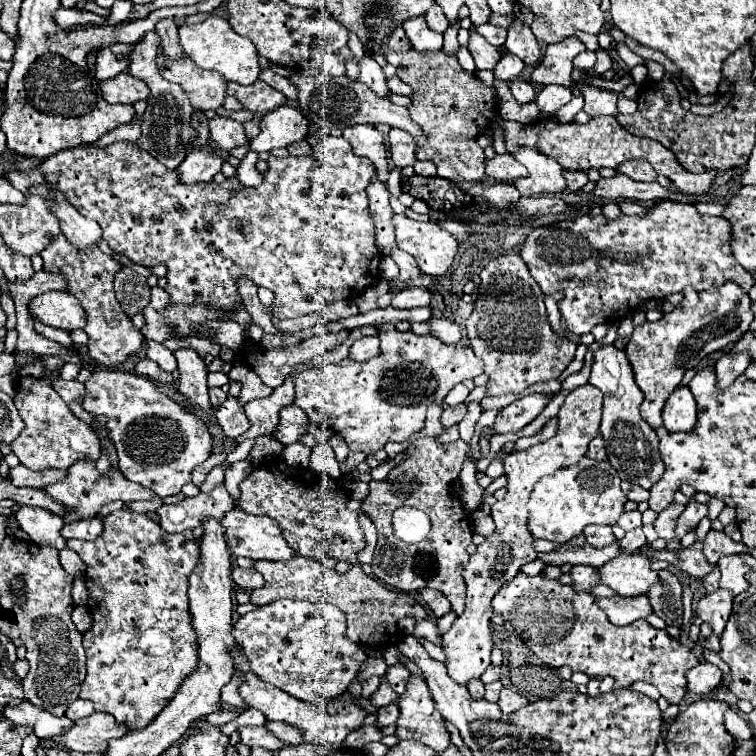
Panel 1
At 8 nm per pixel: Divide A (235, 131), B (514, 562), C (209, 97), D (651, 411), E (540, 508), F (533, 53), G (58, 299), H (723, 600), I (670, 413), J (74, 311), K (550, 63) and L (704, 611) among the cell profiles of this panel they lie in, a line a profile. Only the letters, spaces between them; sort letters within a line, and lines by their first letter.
A
B
C
D
E
F
G J
H L
I
K

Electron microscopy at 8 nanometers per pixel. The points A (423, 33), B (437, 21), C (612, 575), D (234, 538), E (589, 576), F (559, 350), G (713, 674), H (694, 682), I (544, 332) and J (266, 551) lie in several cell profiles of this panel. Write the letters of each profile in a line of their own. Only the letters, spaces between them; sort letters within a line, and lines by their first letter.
A
B
C
D J
E
F I
G H

